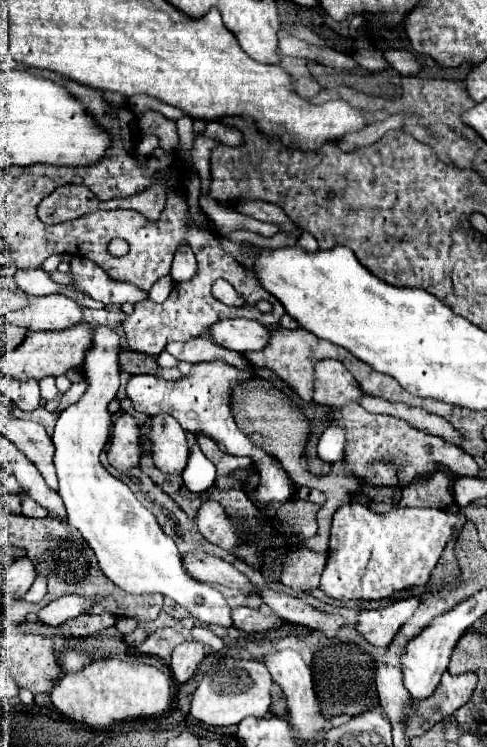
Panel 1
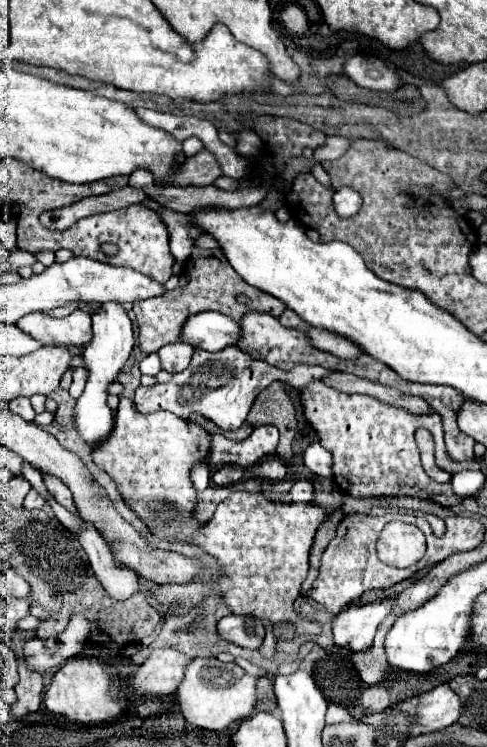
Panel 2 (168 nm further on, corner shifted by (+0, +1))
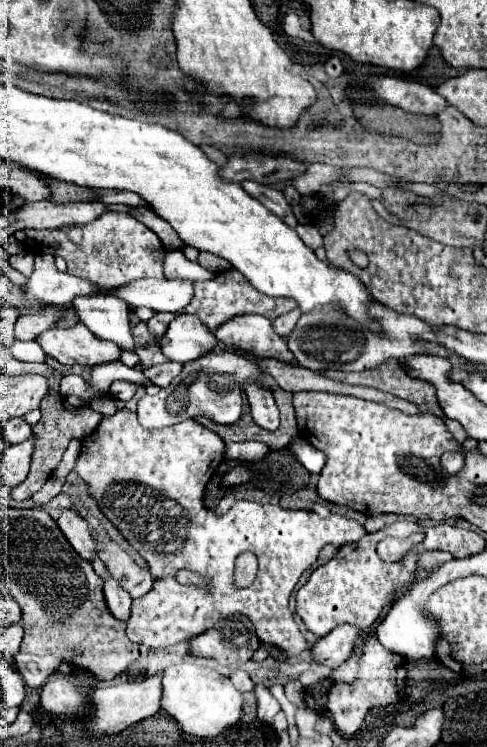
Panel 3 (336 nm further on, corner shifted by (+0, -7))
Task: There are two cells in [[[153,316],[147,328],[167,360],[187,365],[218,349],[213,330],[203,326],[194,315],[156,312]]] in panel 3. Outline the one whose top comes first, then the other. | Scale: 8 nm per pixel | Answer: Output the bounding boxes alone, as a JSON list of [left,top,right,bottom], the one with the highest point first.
[[147,312,179,341],[155,313,219,365]]

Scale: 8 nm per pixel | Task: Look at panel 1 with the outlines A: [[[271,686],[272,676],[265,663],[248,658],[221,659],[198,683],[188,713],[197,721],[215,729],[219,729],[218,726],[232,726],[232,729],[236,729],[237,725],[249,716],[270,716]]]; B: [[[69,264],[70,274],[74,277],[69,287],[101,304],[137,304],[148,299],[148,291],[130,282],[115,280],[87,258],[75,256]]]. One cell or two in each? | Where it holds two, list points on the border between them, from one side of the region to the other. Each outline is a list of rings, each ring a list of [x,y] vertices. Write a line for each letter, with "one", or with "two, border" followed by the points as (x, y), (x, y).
A: one
B: one

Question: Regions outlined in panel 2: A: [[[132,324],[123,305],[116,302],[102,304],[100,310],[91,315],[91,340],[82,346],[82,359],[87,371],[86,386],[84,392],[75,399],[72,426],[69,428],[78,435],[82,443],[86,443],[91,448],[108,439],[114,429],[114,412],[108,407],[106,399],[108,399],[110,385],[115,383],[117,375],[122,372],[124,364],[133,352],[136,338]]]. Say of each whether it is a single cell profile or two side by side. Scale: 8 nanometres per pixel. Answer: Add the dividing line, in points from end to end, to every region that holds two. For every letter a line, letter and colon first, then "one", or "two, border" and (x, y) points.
A: one

